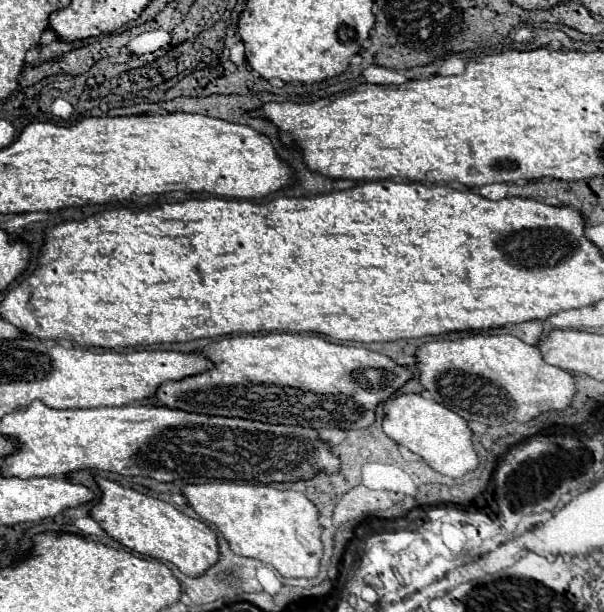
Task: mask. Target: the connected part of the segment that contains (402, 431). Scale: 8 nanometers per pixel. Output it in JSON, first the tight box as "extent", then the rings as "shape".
{"extent":[383,394,479,478],"shape":[[[403,394],[385,402],[383,430],[397,444],[407,446],[411,452],[419,454],[433,470],[445,476],[461,478],[469,470],[475,470],[479,466],[479,456],[473,446],[473,432],[469,428],[469,422],[443,404],[437,404],[421,394]]]}

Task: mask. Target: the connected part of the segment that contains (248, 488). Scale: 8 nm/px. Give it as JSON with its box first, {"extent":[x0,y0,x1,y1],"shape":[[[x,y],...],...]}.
{"extent":[183,482,323,578],"shape":[[[205,482],[187,484],[183,496],[205,520],[215,524],[239,556],[261,560],[273,566],[283,578],[315,578],[323,556],[319,510],[301,492],[277,490],[265,484]]]}

